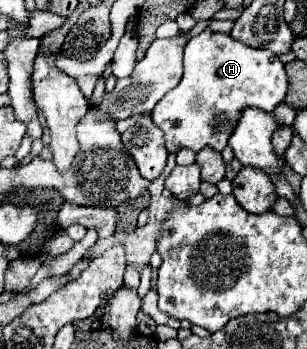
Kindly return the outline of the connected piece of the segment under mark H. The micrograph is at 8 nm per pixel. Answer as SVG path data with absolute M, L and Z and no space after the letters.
M206 28L184 48L184 74L180 84L172 88L150 114L156 126L164 132L166 150L170 154L180 152L182 148L198 152L204 146L222 152L244 106L272 112L284 100L286 90L288 80L284 64L276 54L244 46L224 32L212 32Z

